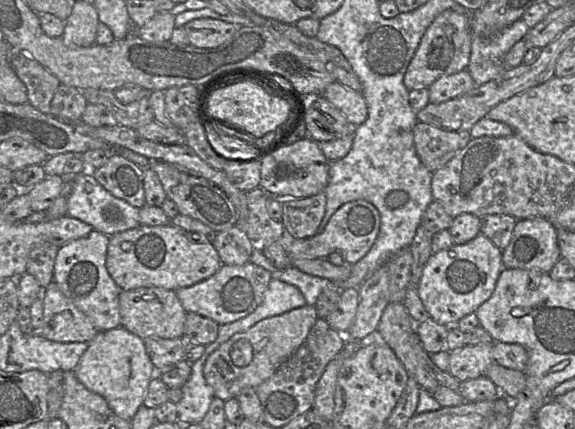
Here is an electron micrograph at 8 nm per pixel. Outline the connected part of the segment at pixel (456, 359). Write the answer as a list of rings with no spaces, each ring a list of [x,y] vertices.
[[[492,344],[464,345],[449,352],[448,372],[459,382],[485,376],[487,368],[495,362],[492,356]]]

